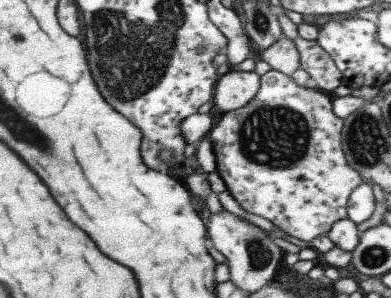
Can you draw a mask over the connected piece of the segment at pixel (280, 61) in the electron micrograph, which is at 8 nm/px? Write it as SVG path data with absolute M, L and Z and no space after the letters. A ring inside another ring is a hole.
M287 36L281 37L271 48L261 52L260 59L268 63L271 70L283 72L291 77L302 68L297 45Z

